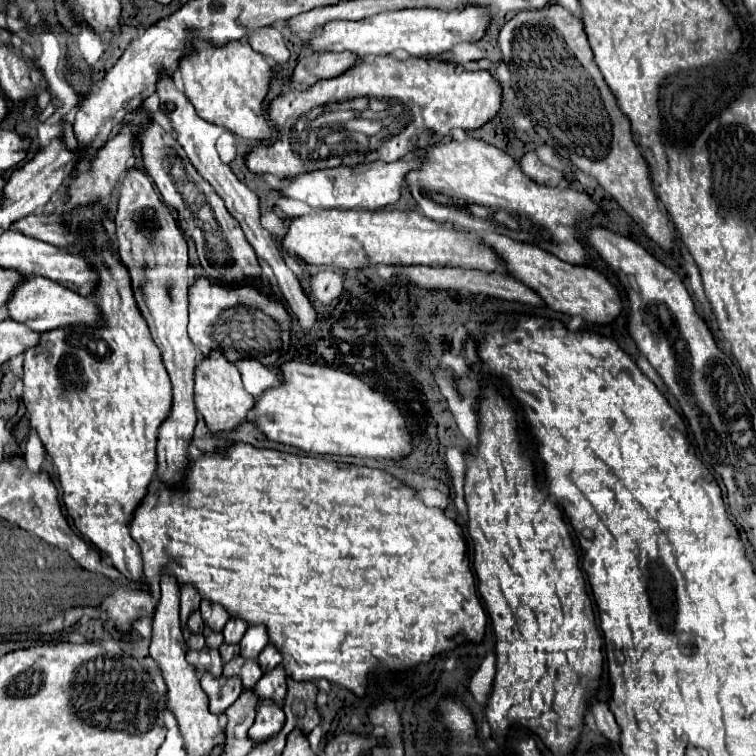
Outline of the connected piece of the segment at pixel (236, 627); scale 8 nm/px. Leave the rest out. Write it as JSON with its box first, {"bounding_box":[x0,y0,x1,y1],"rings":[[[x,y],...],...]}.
{"bounding_box":[224,617,248,643],"rings":[[[230,617],[228,623],[224,625],[224,641],[226,643],[240,643],[244,631],[248,629],[248,623],[244,619],[236,619],[236,617]]]}

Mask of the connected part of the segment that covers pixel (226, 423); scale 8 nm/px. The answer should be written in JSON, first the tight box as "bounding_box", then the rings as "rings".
{"bounding_box":[194,355,256,433],"rings":[[[218,355],[206,357],[202,365],[196,369],[194,393],[196,393],[196,411],[204,417],[212,433],[236,431],[244,421],[248,421],[248,413],[254,409],[256,403],[256,399],[244,389],[238,367]]]}

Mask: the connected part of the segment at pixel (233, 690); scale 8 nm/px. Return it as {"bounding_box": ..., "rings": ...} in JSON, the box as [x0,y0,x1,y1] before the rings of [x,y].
{"bounding_box":[200,673,242,715],"rings":[[[204,673],[204,677],[200,679],[200,685],[210,699],[210,711],[216,715],[226,711],[242,693],[242,679],[238,675],[216,677],[212,673]]]}

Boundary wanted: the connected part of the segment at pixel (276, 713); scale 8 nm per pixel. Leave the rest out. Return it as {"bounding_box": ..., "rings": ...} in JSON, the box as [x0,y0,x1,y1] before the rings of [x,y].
{"bounding_box":[250,699,286,741],"rings":[[[262,699],[258,705],[256,721],[250,727],[250,737],[254,741],[264,741],[266,737],[272,737],[274,733],[278,733],[278,729],[282,729],[284,721],[286,721],[286,715],[284,715],[282,707],[278,703],[274,703],[272,699]]]}

